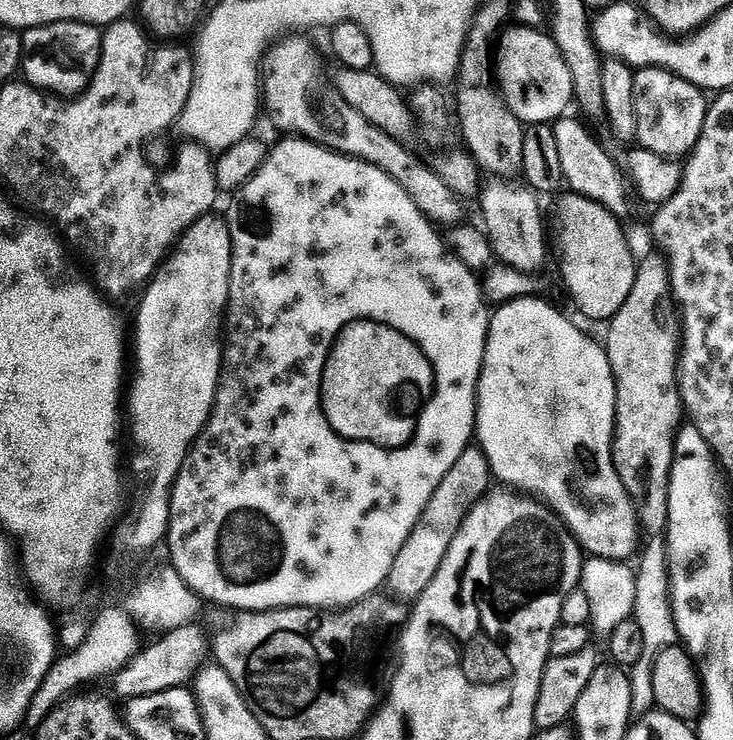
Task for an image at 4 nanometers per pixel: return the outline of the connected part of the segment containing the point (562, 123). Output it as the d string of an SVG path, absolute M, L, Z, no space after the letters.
M561 118L554 124L554 138L558 138L558 159L562 161L564 184L572 187L569 189L575 195L598 202L618 217L627 217L627 212L632 208L632 200L628 197L630 188L626 183L625 173L621 171L617 161L612 156L608 157L607 150L578 121L568 119Z

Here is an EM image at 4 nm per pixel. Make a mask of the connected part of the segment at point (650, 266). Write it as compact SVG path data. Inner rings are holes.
M656 256L639 261L630 298L622 302L622 310L618 310L618 314L614 314L606 324L606 351L616 383L612 464L619 476L623 472L640 472L640 468L644 468L644 460L652 456L652 448L648 448L648 444L664 444L664 428L672 424L672 420L664 420L664 412L676 412L676 402L680 399L674 379L674 340L672 344L671 334L660 321L660 299L670 292L668 269L661 257Z

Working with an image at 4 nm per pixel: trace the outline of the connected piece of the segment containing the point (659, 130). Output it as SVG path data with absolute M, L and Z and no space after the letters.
M641 68L634 75L634 114L638 118L639 147L665 158L687 157L699 142L706 122L709 101L698 86L665 68Z

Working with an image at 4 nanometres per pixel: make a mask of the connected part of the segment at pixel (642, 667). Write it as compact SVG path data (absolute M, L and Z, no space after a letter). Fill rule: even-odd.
M663 533L647 539L647 546L641 551L639 564L635 569L636 598L632 615L643 638L643 652L639 660L629 667L631 682L631 714L634 718L644 716L655 707L653 688L653 662L662 649L673 647L679 636L673 621L671 596L668 593L668 560L665 558L667 539Z

